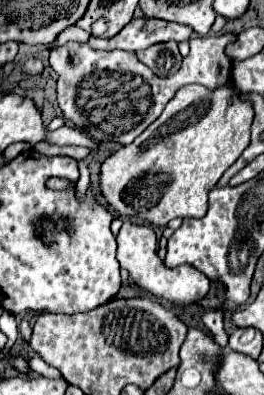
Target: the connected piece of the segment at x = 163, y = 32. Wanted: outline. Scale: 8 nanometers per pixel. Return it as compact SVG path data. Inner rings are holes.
M132 19L118 35L112 39L100 39L92 37L90 41L98 41L98 49L124 49L124 51L140 51L148 49L156 43L164 41L188 41L192 35L190 27L184 27L180 23L168 23L162 19Z

